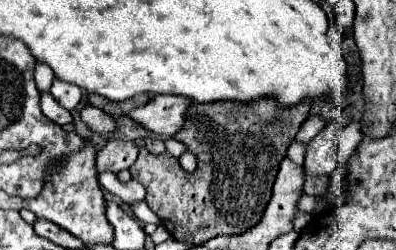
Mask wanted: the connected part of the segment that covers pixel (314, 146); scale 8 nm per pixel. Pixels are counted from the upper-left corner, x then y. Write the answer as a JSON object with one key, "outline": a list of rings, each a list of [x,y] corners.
{"outline":[[[322,129],[306,149],[306,173],[332,175],[338,167],[334,129]]]}

